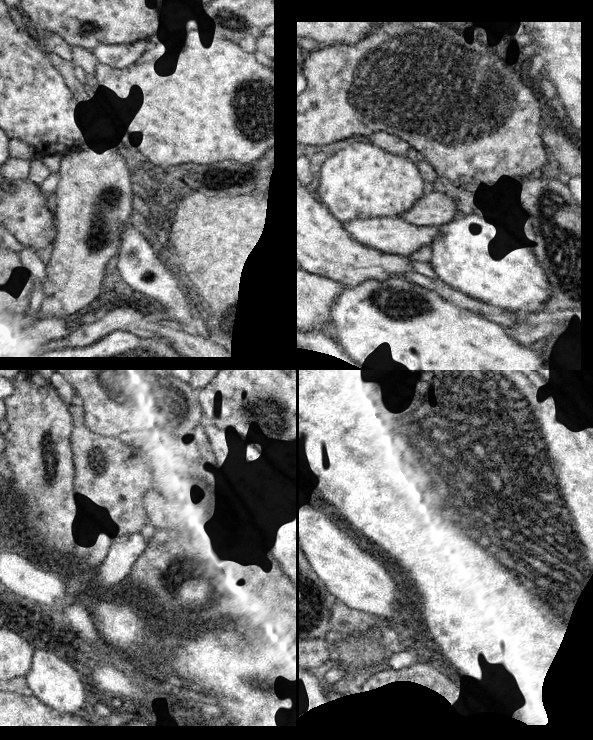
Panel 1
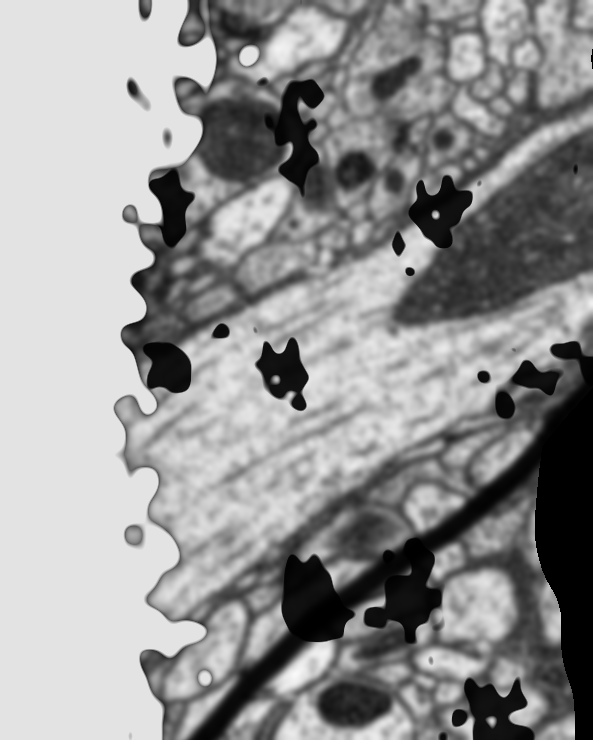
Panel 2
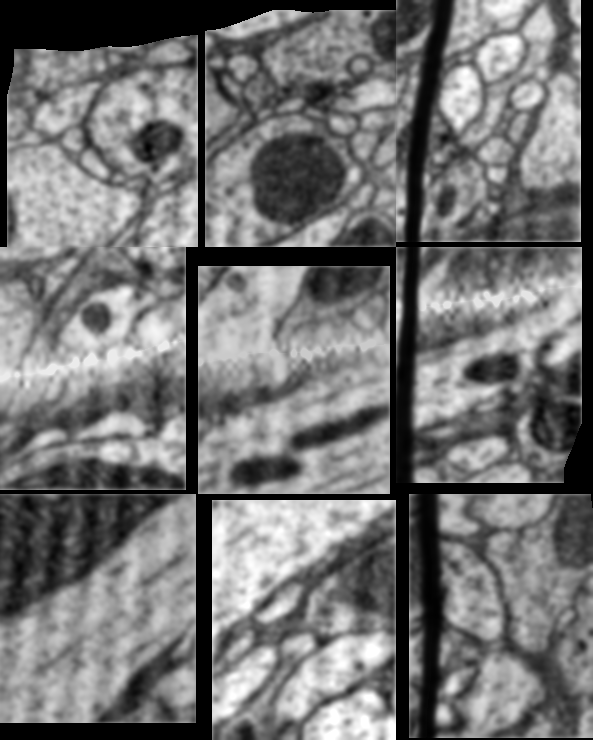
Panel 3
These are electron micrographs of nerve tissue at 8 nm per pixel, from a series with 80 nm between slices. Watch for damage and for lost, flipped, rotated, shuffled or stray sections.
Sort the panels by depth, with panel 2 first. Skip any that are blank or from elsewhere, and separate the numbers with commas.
2, 3, 1

